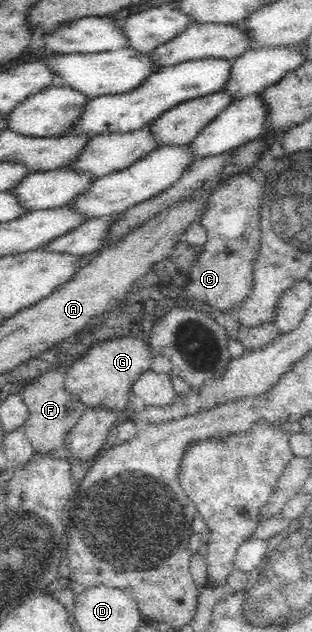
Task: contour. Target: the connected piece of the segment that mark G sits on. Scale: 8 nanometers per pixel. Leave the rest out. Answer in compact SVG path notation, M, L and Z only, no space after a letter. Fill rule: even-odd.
M125 337L125 340L121 338L107 344L103 342L101 346L94 346L82 359L75 359L65 370L65 390L85 410L107 409L118 416L127 406L133 383L150 370L154 357L148 345L135 337Z

